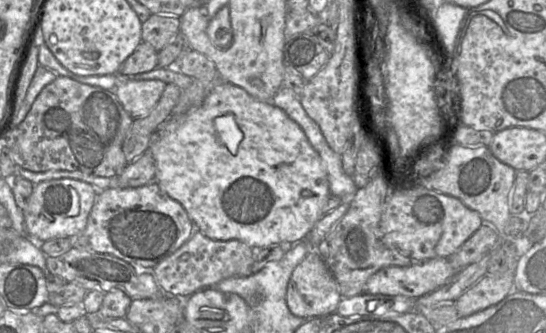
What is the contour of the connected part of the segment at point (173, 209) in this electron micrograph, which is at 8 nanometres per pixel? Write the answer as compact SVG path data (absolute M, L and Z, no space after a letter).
M152 181L136 188L99 190L84 232L75 239L74 247L89 247L110 254L136 268L150 271L176 252L195 231L184 207Z

